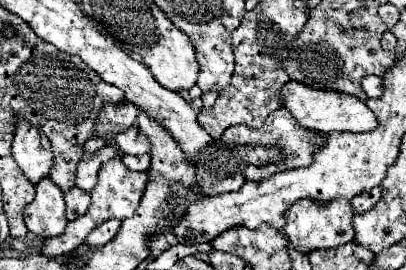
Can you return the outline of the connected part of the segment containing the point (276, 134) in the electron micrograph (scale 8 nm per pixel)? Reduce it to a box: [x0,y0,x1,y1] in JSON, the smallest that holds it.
[222,108,326,182]

